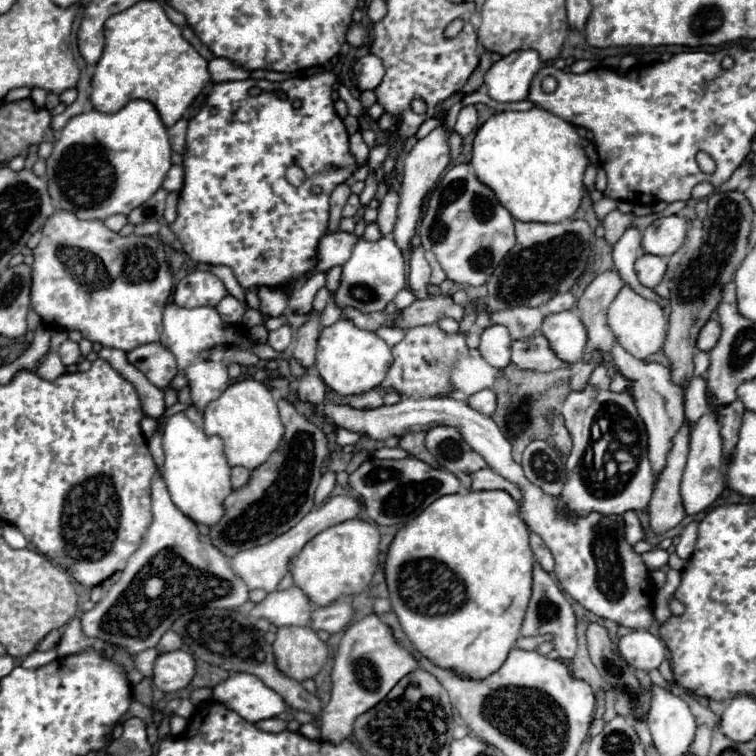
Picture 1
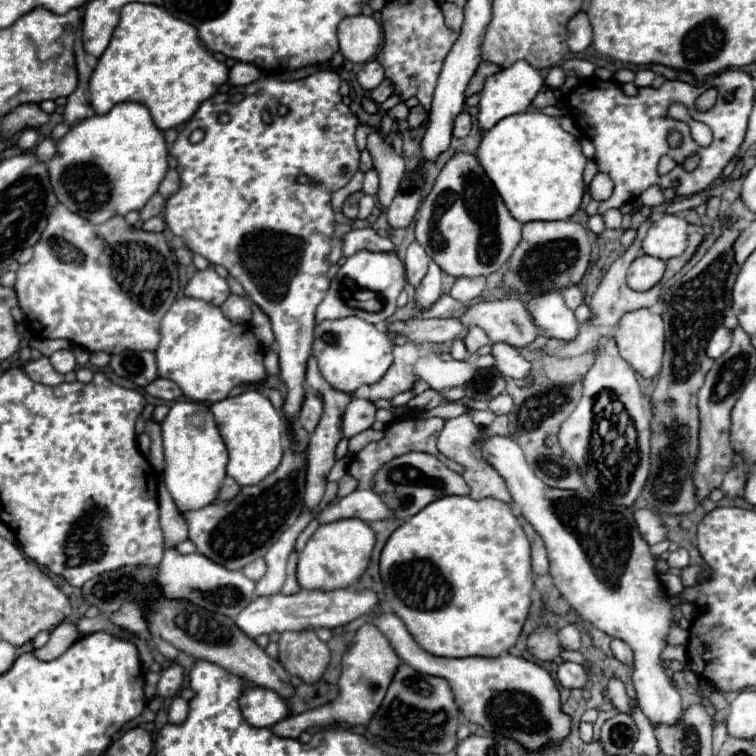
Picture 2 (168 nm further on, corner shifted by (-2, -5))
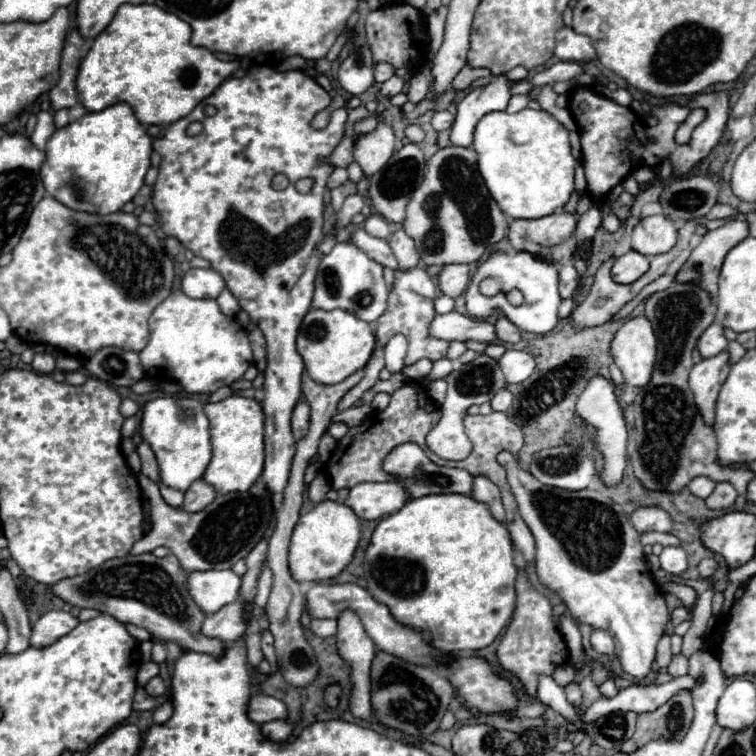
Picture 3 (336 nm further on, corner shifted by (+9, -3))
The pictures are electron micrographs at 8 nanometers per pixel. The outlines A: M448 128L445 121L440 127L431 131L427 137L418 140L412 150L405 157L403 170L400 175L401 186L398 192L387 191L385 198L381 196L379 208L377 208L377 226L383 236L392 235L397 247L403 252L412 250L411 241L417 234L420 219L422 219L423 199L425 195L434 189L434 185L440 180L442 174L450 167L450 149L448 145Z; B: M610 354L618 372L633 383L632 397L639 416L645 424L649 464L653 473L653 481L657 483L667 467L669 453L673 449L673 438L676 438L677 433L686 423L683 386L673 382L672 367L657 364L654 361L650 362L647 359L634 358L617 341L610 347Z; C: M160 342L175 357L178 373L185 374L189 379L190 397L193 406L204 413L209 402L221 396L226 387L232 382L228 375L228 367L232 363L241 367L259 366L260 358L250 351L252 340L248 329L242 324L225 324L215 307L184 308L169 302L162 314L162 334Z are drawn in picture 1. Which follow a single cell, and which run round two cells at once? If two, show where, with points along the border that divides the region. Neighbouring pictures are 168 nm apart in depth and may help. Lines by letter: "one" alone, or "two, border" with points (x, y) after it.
A: two, border (398, 192), (399, 198), (392, 234)
B: one
C: one

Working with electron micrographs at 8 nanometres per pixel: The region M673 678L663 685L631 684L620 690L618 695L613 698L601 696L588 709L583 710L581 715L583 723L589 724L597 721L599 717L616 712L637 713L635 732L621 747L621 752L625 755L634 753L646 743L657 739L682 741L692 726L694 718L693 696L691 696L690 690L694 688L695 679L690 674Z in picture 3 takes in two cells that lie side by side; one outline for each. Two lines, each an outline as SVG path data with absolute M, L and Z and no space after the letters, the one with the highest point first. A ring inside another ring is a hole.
M691 675L673 677L670 682L652 685L631 684L613 698L601 696L588 709L583 710L583 723L597 721L599 717L616 712L645 713L658 709L680 691L692 690L695 679Z
M688 690L680 691L680 693L674 695L669 701L666 701L664 705L658 707L658 709L637 714L635 732L630 739L624 742L621 747L621 752L625 755L634 753L634 751L646 745L646 743L657 739L682 741L686 733L688 733L690 726L692 726L693 718L693 696L691 696Z

